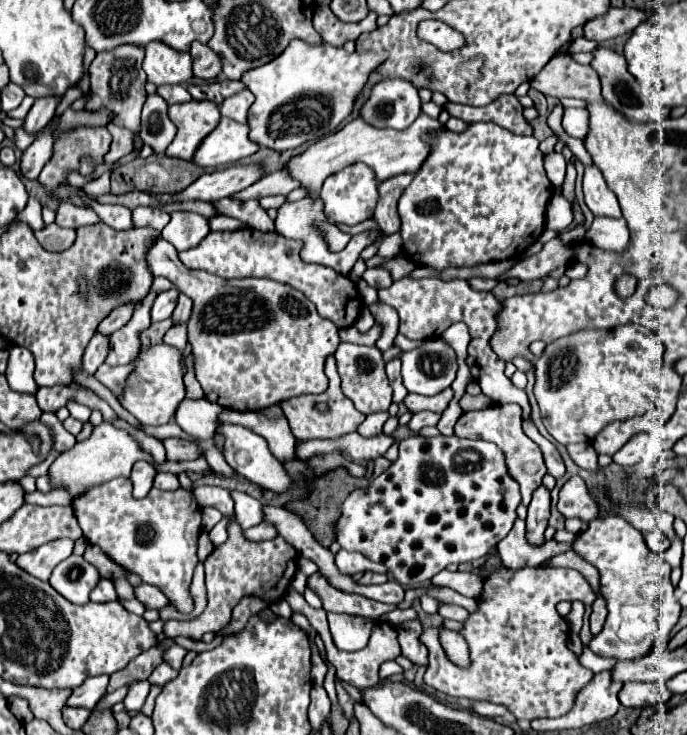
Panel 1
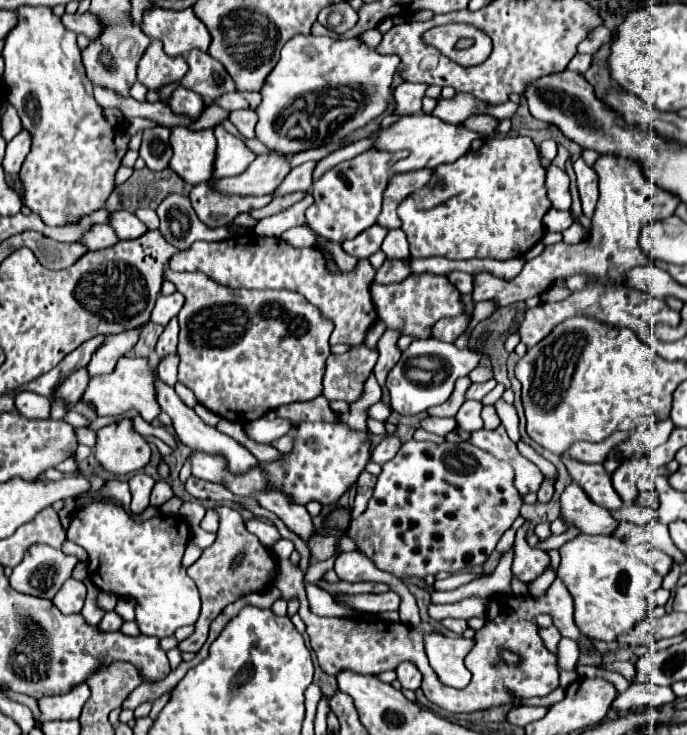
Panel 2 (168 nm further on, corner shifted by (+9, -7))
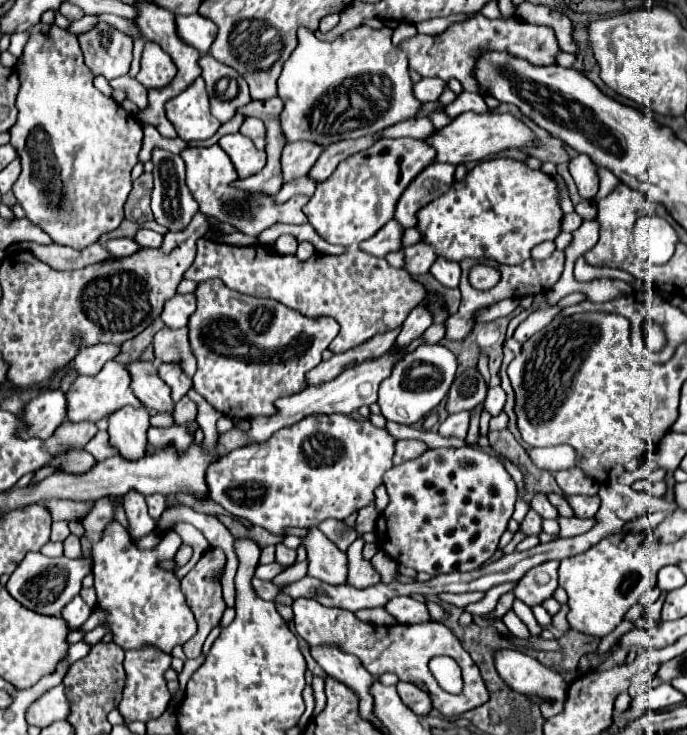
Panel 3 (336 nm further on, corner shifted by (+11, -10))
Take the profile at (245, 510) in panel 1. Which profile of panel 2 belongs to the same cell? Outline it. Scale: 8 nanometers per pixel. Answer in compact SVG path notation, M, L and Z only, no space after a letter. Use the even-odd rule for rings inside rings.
M248 519L248 521L244 521L244 525L246 525L246 529L248 529L250 533L254 533L254 535L260 539L260 543L262 543L264 547L268 547L268 549L270 549L270 545L272 545L276 539L280 539L278 529L276 529L274 525L268 525L268 523L260 521L260 519Z

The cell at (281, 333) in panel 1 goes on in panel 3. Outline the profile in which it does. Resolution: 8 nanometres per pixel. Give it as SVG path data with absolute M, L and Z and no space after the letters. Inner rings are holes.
M216 278L200 282L196 298L198 310L188 322L198 358L194 390L230 418L274 414L276 398L304 390L306 372L322 360L322 352L340 328L332 318L312 320L276 300L236 294Z

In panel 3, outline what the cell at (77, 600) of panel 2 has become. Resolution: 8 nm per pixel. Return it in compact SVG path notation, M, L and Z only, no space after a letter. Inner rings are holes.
M76 596L64 610L62 610L62 618L68 622L70 628L80 628L92 614L92 608L80 598Z

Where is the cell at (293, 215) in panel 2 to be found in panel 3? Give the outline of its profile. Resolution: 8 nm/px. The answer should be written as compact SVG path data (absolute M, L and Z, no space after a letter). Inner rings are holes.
M218 144L210 146L210 148L186 148L182 152L182 158L186 162L188 188L194 196L194 200L200 204L202 214L212 216L224 224L230 224L238 232L254 236L254 238L258 238L260 232L274 226L276 222L282 222L282 224L306 224L308 222L308 218L302 212L302 206L308 202L308 196L304 196L304 194L298 194L298 196L286 200L284 204L276 204L274 196L268 196L262 192L256 192L252 196L244 190L234 188L232 182L238 180L238 174L234 170L232 160Z

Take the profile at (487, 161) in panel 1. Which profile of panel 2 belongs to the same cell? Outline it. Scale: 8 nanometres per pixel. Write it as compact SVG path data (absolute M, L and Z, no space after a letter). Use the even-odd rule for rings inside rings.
M496 135L482 143L478 151L468 151L454 163L442 163L434 169L436 181L414 195L408 195L398 205L402 231L410 243L410 257L446 257L448 259L512 259L524 257L544 237L542 217L552 207L544 187L544 167L538 159L538 149L530 137Z

